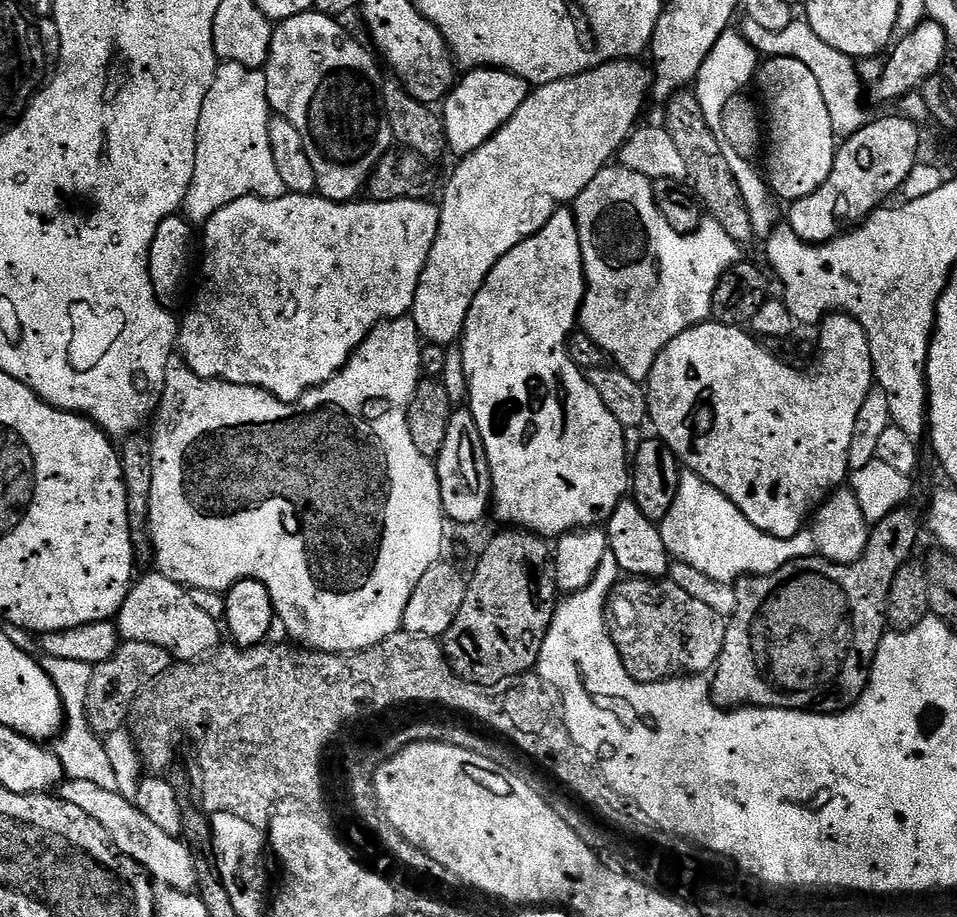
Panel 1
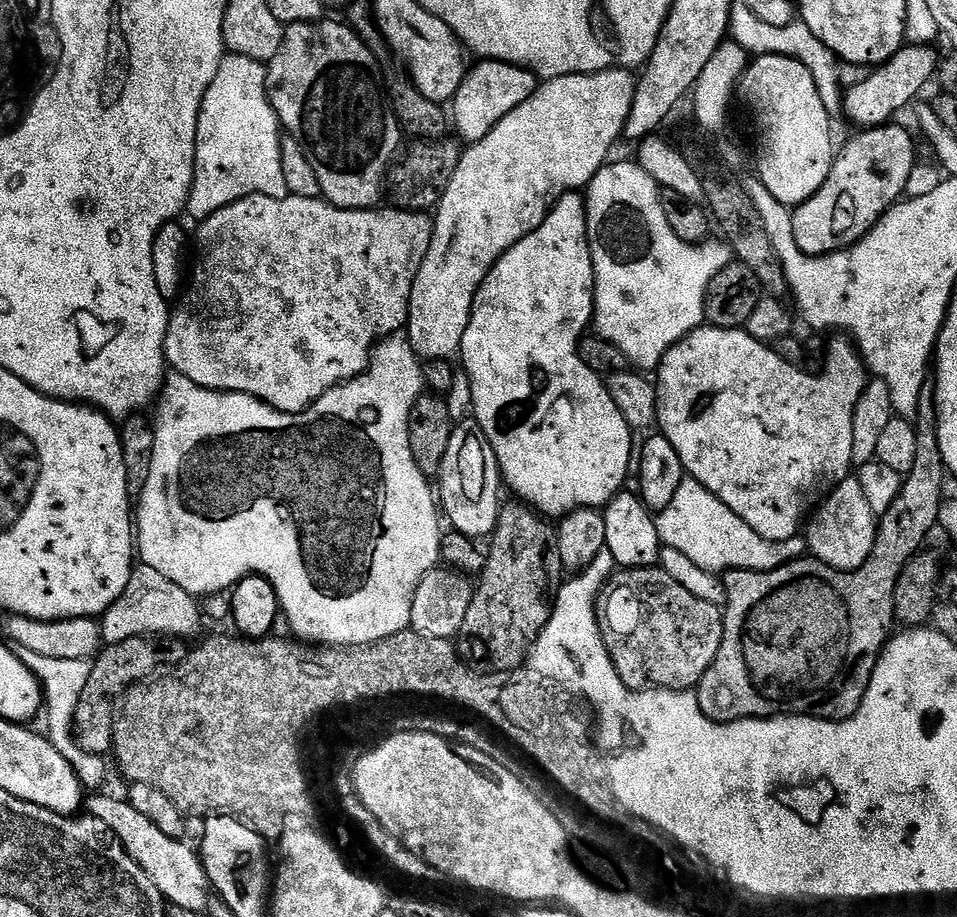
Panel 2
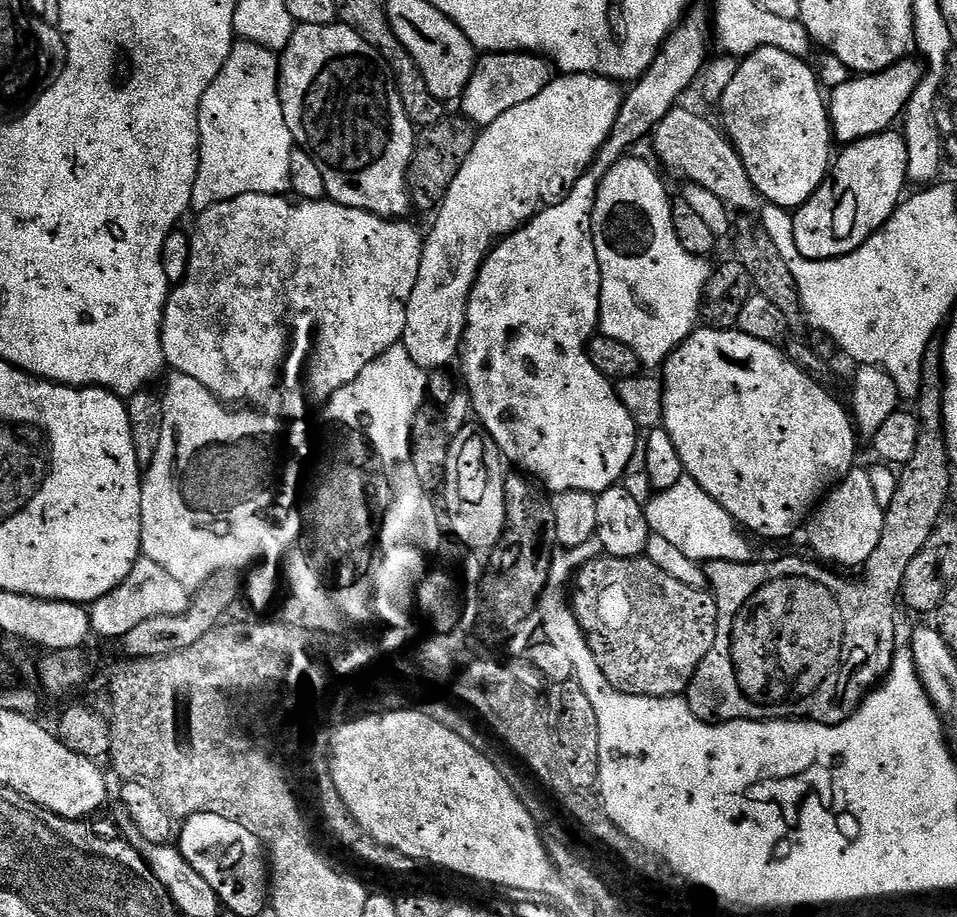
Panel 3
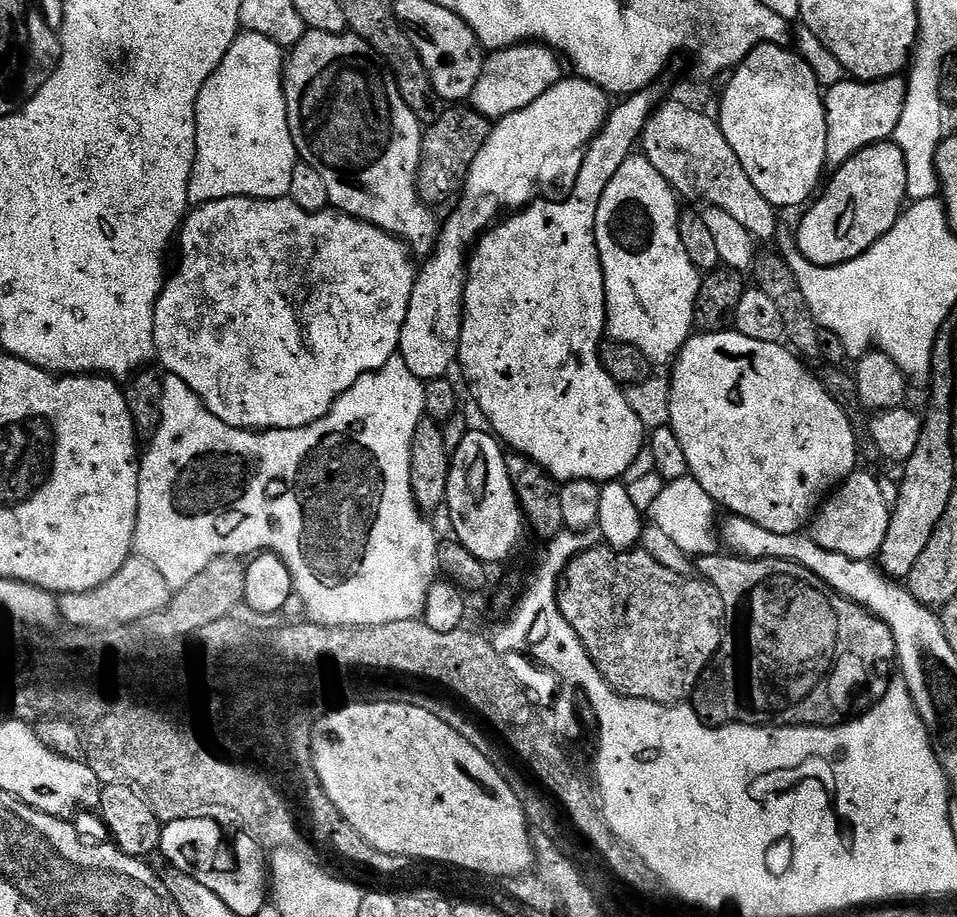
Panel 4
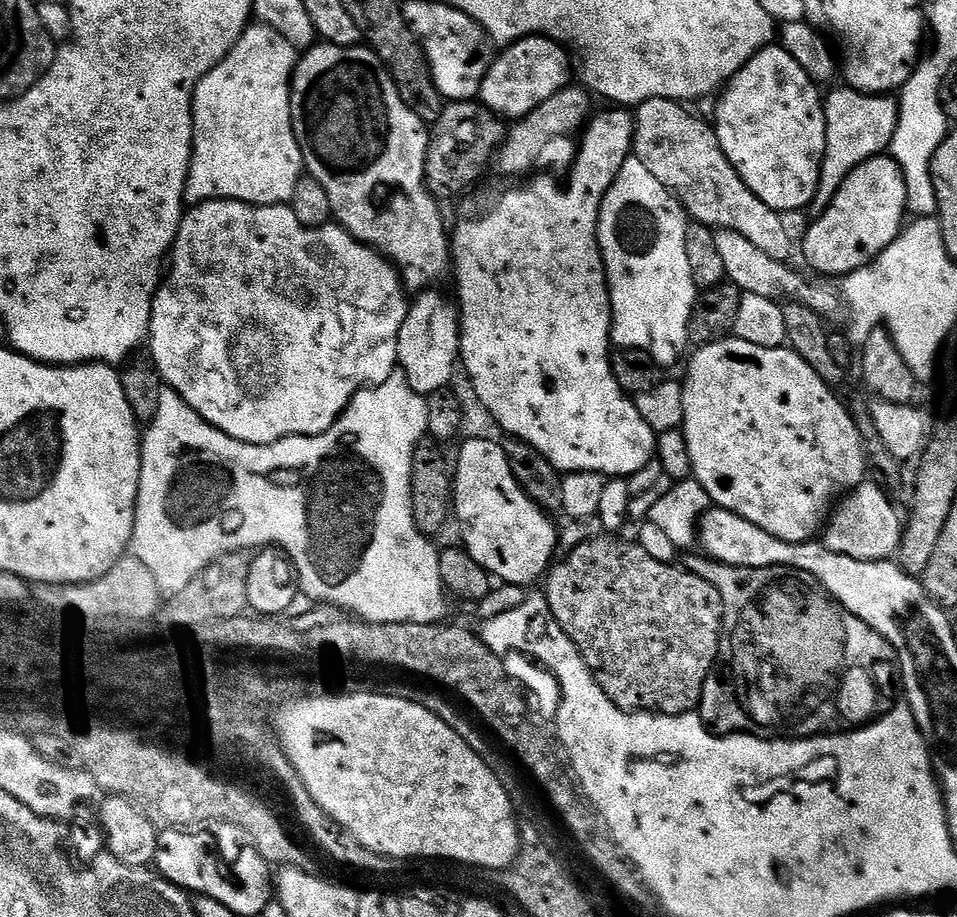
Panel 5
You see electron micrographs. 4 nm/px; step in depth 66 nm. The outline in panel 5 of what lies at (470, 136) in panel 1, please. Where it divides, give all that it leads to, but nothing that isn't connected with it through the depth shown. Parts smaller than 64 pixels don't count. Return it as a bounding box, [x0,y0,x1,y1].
[478,36,573,122]

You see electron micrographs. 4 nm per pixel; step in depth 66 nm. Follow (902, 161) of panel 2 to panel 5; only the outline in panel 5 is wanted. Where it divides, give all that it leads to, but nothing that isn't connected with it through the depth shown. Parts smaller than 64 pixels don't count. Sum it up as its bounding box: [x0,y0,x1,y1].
[804,154,907,278]

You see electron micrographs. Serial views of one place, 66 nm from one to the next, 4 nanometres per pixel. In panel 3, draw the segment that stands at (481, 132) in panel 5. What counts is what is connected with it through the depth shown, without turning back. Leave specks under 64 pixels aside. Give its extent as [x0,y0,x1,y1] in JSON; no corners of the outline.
[408,115,478,213]

